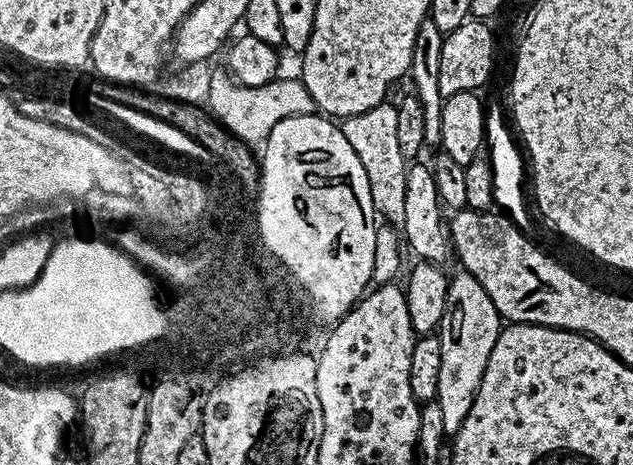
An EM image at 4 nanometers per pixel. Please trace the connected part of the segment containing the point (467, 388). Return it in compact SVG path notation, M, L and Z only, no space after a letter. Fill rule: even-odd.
M455 270L446 284L444 316L436 331L440 340L440 384L436 400L444 411L444 428L450 436L457 434L464 424L464 416L468 416L468 408L472 408L488 368L492 348L496 348L498 334L504 329L504 319L496 304L492 304L492 296L480 288L480 280L467 270Z

